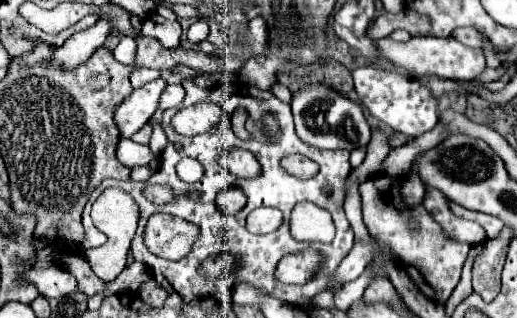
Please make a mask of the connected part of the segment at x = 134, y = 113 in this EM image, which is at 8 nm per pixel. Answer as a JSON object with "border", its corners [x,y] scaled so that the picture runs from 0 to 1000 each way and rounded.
{"border":[[[306,245],[286,258],[282,270],[259,283],[228,340],[224,340],[224,390],[232,403],[232,421],[240,434],[251,434],[259,415],[267,415],[306,346],[309,302],[321,277],[321,252]]]}

